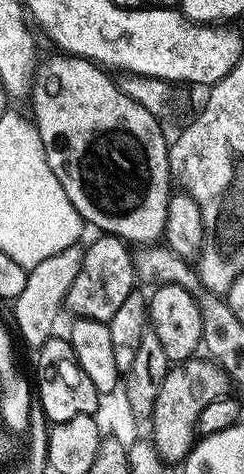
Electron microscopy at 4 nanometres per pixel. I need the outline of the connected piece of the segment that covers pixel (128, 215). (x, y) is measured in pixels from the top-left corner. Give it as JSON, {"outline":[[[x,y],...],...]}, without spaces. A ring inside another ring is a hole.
{"outline":[[[56,53],[53,59],[48,59],[45,63],[43,60],[38,67],[32,94],[33,101],[36,101],[34,124],[44,146],[44,156],[48,162],[48,168],[52,170],[54,177],[58,177],[62,189],[66,189],[66,197],[70,197],[70,205],[74,205],[74,209],[80,214],[81,220],[85,224],[93,223],[97,227],[95,229],[97,232],[106,235],[117,235],[118,238],[123,239],[129,245],[135,245],[135,243],[140,243],[138,245],[152,245],[164,234],[168,202],[174,193],[174,176],[170,165],[170,157],[168,156],[170,139],[164,136],[164,131],[160,128],[163,127],[161,120],[154,118],[150,113],[146,113],[146,109],[142,109],[142,105],[138,105],[138,101],[134,101],[121,93],[119,82],[115,78],[112,80],[111,77],[113,78],[105,68],[93,63],[90,59],[79,59],[77,55]]]}

